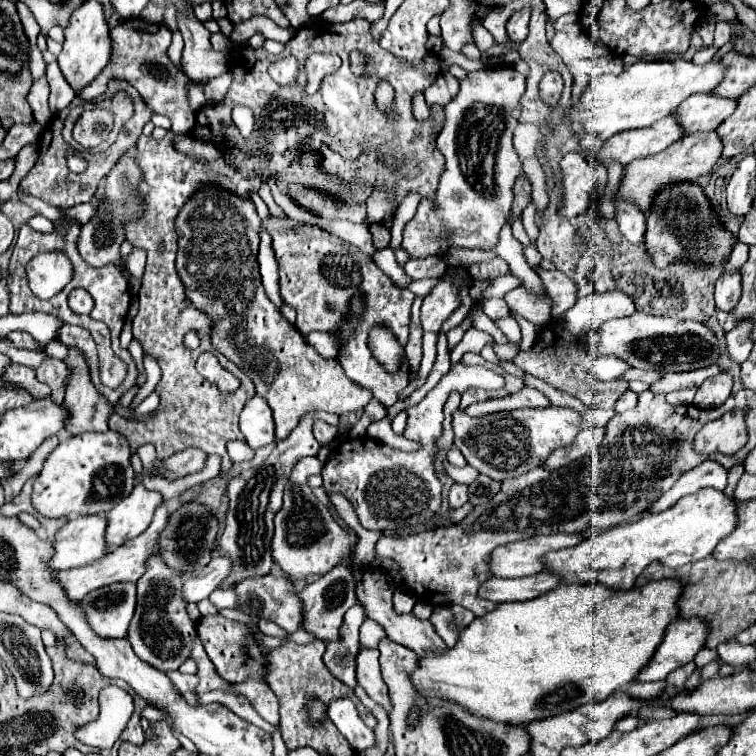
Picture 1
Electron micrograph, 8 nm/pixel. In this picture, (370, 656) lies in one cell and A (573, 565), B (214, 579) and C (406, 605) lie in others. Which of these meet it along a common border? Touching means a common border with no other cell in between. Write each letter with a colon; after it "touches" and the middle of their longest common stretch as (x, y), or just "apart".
A: apart
B: apart
C: apart

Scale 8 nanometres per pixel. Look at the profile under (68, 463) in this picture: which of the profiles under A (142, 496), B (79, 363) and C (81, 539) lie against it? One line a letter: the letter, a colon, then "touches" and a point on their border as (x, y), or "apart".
A: touches (122, 498)
B: touches (90, 430)
C: touches (87, 514)

